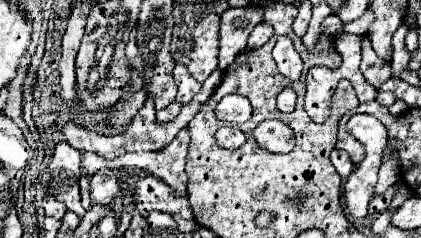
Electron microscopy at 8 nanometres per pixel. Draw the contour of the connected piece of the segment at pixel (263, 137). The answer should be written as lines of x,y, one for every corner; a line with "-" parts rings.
263,120
255,128
255,140
261,148
273,154
287,154
295,148
295,136
281,120

